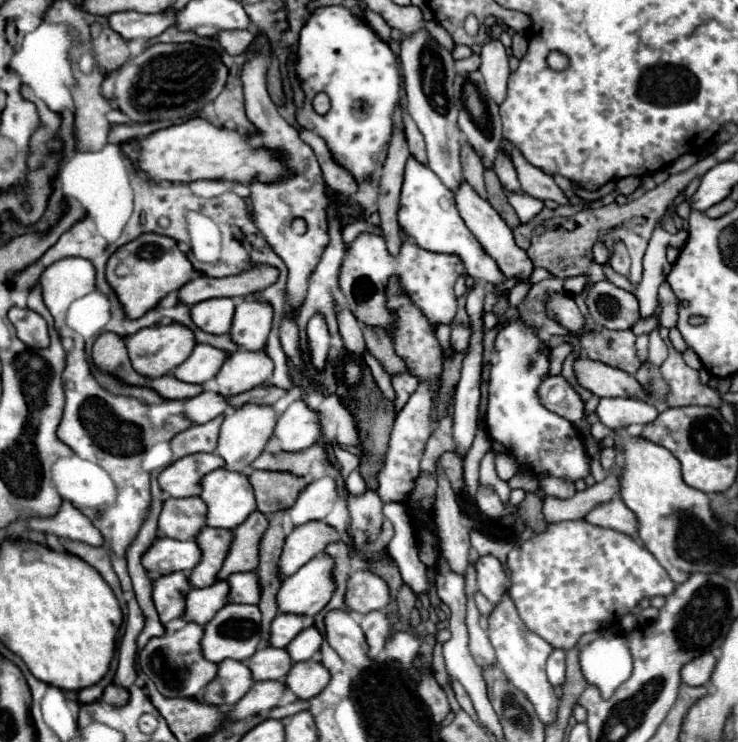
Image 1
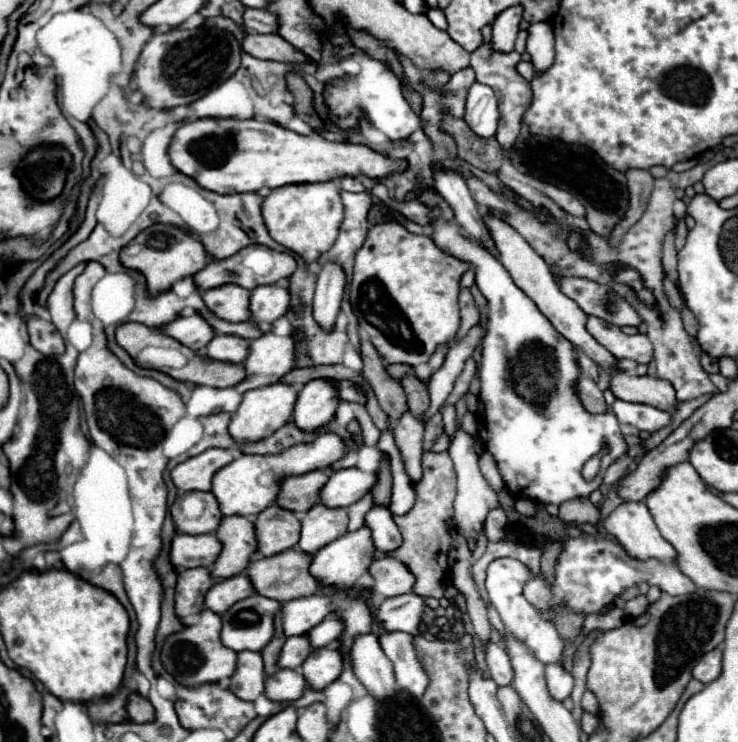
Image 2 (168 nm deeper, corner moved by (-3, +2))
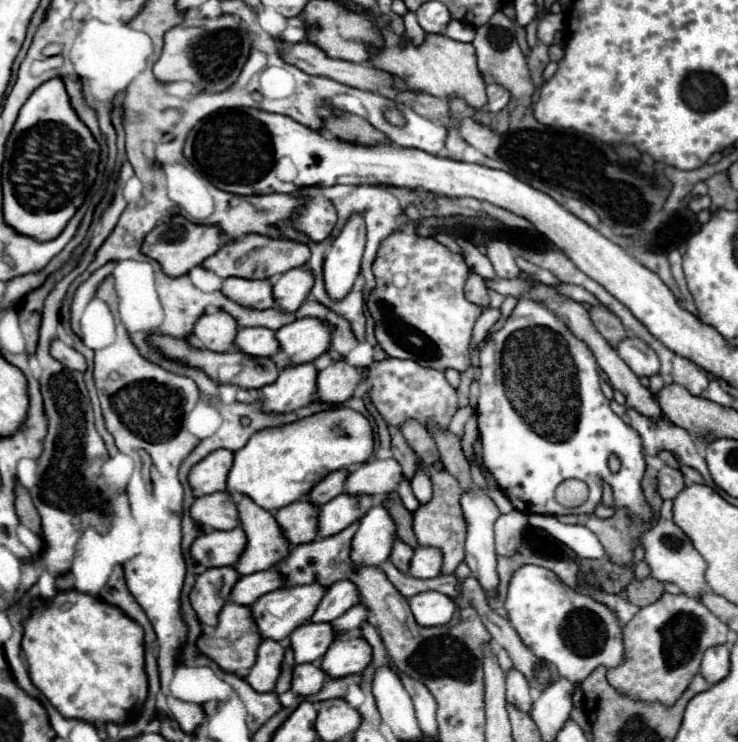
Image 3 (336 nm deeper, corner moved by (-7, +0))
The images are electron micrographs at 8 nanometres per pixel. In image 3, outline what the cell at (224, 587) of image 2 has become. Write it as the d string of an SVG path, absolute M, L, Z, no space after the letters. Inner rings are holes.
M267 569L267 571L257 571L251 575L243 575L237 585L231 591L229 601L235 601L239 605L251 605L255 603L261 595L279 589L285 583L285 577L277 569Z

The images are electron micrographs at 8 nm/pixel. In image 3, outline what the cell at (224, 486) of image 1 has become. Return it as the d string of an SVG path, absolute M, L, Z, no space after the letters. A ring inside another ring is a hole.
M333 407L311 417L261 429L235 451L227 489L249 495L267 511L277 511L289 503L305 499L309 491L331 471L359 465L373 455L373 429L367 417L349 407Z

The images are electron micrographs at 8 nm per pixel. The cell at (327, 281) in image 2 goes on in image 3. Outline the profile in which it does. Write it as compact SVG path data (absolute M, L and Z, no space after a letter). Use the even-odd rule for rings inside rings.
M353 213L331 243L323 269L327 293L333 299L343 299L359 275L365 251L365 233L363 217Z

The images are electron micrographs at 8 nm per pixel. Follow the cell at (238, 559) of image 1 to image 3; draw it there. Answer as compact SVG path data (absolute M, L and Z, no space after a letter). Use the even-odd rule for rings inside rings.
M307 499L281 507L275 513L277 523L281 525L285 537L293 545L311 543L317 537L317 517L319 517L319 507Z

